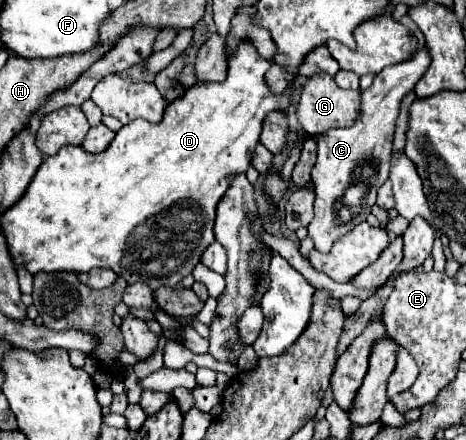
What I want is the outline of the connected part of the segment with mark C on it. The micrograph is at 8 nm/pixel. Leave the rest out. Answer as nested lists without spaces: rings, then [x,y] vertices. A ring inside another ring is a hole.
[[[427,47],[419,49],[411,59],[407,59],[401,65],[391,65],[387,71],[383,69],[379,75],[375,75],[373,85],[367,91],[361,91],[361,117],[353,127],[345,129],[331,129],[323,133],[317,141],[317,161],[311,171],[311,181],[315,189],[315,219],[307,227],[309,237],[315,243],[315,249],[319,253],[327,253],[333,247],[333,241],[347,235],[354,228],[353,222],[342,225],[335,223],[337,217],[337,203],[341,201],[347,187],[355,183],[353,173],[355,169],[363,167],[371,161],[371,167],[375,169],[375,177],[371,177],[371,186],[365,195],[365,205],[370,208],[376,203],[377,191],[389,177],[389,159],[391,159],[391,145],[393,145],[395,121],[399,115],[399,105],[403,97],[413,91],[415,83],[425,75],[427,65],[431,65],[431,55]],[[375,159],[375,161],[373,161]]]

